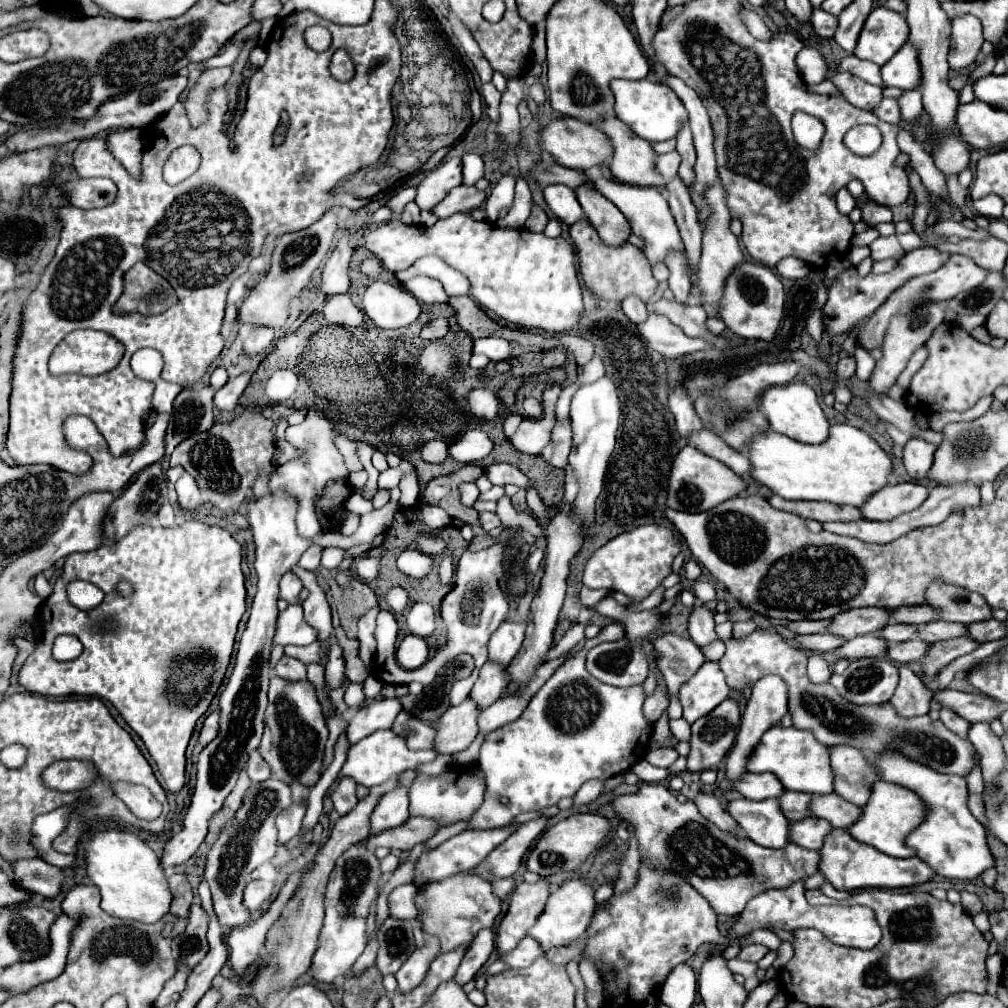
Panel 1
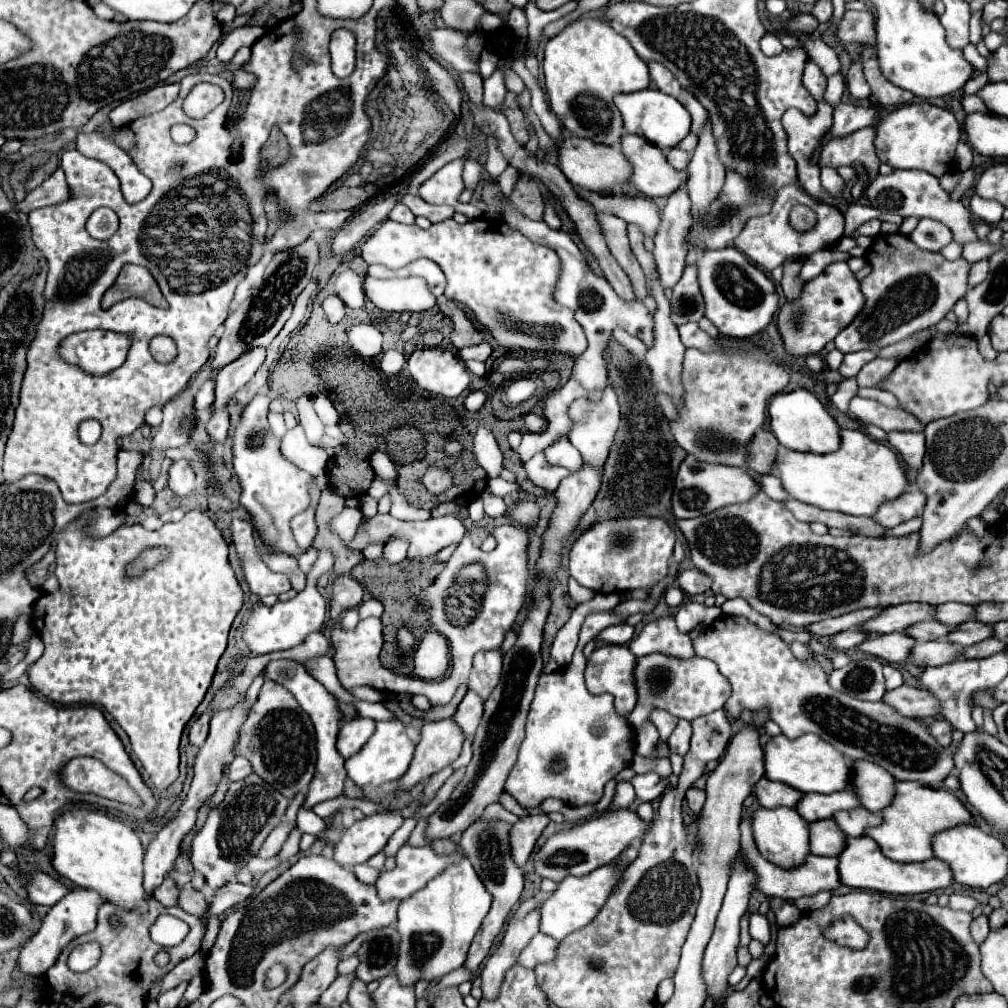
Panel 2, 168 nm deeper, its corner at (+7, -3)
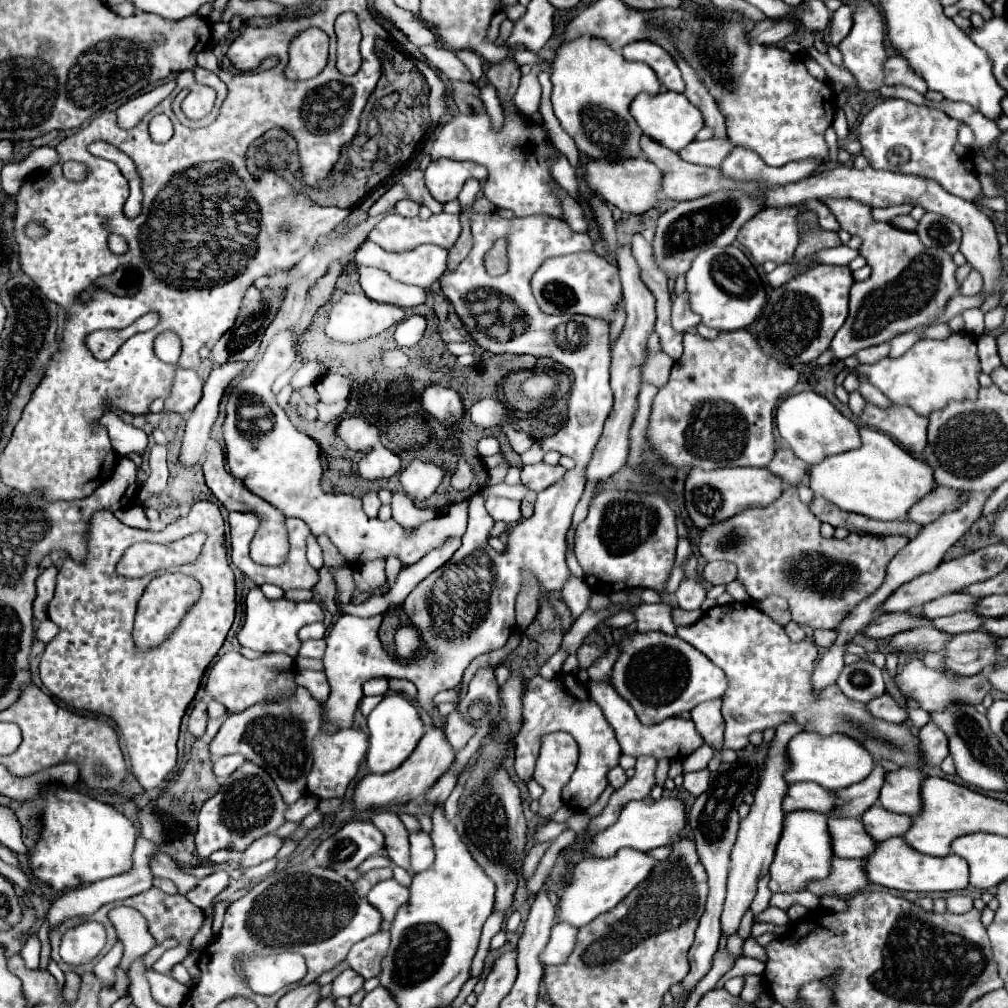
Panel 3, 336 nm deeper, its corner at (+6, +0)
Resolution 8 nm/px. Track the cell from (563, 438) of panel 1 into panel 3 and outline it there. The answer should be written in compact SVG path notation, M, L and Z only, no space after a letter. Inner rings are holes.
M547 463L525 465L521 469L521 481L525 487L539 493L539 491L545 491L549 485L555 485L565 473L567 469L561 465L547 465Z

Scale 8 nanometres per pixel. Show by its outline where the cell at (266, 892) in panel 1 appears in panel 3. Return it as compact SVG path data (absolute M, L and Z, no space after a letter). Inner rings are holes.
M215 871L213 875L201 879L199 885L197 885L193 891L189 891L187 899L189 899L193 905L197 905L199 909L205 911L207 907L211 907L213 899L215 899L223 889L227 889L229 881L231 881L231 879L229 879L229 875L227 875L225 871Z

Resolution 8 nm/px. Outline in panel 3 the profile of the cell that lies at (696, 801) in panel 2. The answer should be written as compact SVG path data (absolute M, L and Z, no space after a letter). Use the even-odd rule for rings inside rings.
M707 769L695 771L695 773L685 773L685 783L683 783L683 787L685 787L691 795L699 797L699 795L707 789L707 781L709 781L709 771L707 771Z

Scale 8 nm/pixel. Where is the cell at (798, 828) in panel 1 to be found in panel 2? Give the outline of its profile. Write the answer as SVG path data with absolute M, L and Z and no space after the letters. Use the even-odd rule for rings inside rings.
M834 820L812 822L810 832L812 832L812 854L838 856L844 850L846 834L840 832Z

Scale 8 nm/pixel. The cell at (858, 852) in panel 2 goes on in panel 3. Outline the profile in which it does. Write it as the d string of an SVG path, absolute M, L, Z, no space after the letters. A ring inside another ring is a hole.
M891 837L889 841L877 843L875 851L865 857L865 873L871 883L897 889L897 891L961 891L969 885L969 871L967 861L959 855L945 855L945 857L931 857L917 853L911 849L901 837Z

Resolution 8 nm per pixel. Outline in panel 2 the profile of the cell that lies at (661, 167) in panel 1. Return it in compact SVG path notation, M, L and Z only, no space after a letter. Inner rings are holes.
M672 148L666 152L668 156L668 162L680 170L686 170L688 168L688 162L690 162L690 152L686 150L680 150L680 148Z

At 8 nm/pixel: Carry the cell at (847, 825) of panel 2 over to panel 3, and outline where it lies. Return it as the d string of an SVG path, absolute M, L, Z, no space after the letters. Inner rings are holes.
M873 805L871 809L867 809L861 815L861 821L863 821L869 837L875 839L875 841L885 841L889 837L897 837L911 827L911 817L909 815L891 813L887 809L879 807L879 805Z

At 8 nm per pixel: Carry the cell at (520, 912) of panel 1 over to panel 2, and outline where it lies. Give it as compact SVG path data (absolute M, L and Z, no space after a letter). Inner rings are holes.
M534 910L526 918L518 920L516 916L510 920L508 930L500 942L500 946L494 950L494 954L488 958L484 970L482 970L482 998L494 1000L498 998L500 984L506 978L506 972L516 964L520 952L526 948L528 940L538 932L540 924L540 912Z

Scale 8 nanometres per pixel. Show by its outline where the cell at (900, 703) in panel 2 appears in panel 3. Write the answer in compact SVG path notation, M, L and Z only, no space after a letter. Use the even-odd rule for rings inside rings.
M883 693L881 697L869 701L867 709L877 719L885 719L885 721L893 721L893 723L903 723L907 719L907 709L901 707L895 699L891 699L889 693Z

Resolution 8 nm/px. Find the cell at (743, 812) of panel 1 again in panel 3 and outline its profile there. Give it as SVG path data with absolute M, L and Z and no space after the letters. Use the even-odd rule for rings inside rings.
M797 811L785 815L785 825L781 839L775 849L775 859L771 863L771 893L787 893L787 891L803 891L807 881L825 879L829 875L829 861L833 857L827 817L823 813L813 811Z

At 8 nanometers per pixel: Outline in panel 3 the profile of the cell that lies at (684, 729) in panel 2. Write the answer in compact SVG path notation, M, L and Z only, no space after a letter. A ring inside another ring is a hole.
M609 677L605 681L597 681L597 685L593 685L593 681L589 681L589 695L591 699L603 709L603 715L605 719L609 721L609 725L613 727L615 735L617 735L617 741L621 745L621 751L625 755L631 755L631 757L639 757L639 755L655 755L657 759L661 757L669 757L669 759L685 759L687 755L691 755L697 747L703 745L703 739L701 735L695 731L695 725L693 721L687 721L687 719L681 719L681 717L673 717L673 719L667 719L665 723L659 723L659 725L653 725L653 727L645 727L635 711L631 709L631 705L613 689Z

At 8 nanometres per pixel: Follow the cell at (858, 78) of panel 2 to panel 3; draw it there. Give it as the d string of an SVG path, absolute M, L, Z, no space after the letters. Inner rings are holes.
M859 1L853 13L853 29L851 33L839 43L839 51L843 55L843 65L853 73L861 91L877 91L883 85L883 61L887 59L885 53L885 33L883 33L883 17L877 7L869 1Z

